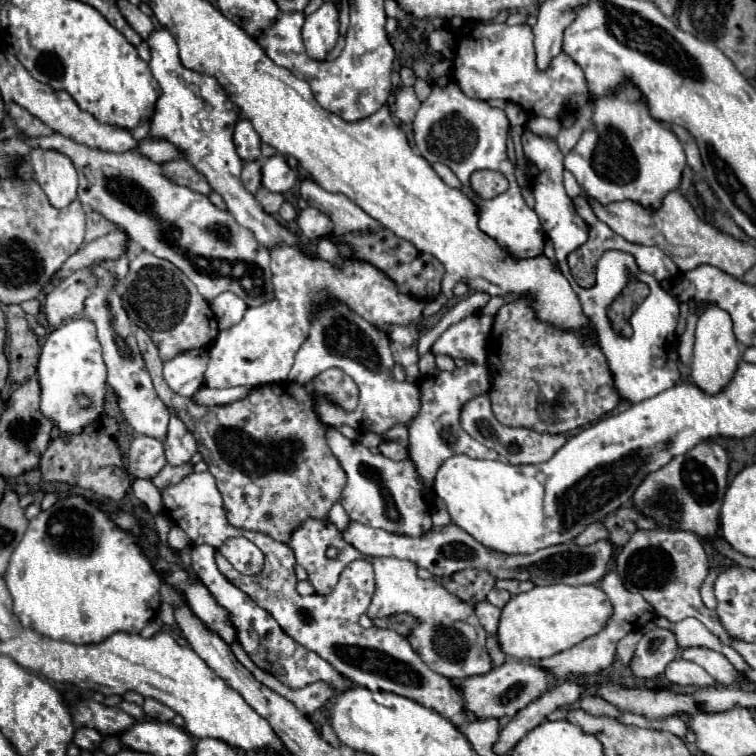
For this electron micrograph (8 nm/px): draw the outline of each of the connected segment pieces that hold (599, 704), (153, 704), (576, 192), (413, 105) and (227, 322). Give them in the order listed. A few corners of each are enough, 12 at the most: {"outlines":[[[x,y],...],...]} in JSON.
{"outlines":[[[595,698],[579,702],[587,714],[615,716],[621,714],[613,704]],[[145,698],[143,712],[159,722],[175,718],[169,706]],[[565,172],[563,184],[571,198],[581,196],[581,188],[571,172]],[[401,88],[397,94],[395,116],[411,124],[419,98],[413,88]],[[233,292],[211,302],[219,330],[241,322],[247,304]]]}

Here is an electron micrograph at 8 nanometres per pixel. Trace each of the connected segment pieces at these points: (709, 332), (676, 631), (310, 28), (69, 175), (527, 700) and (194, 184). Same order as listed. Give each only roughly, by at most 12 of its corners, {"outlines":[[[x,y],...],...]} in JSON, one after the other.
{"outlines":[[[707,304],[695,330],[693,384],[713,396],[741,362],[729,314]],[[697,618],[669,622],[658,627],[677,636],[679,648],[705,646],[721,652],[739,672],[749,664],[737,650],[723,644]],[[333,2],[309,14],[303,42],[313,60],[323,60],[339,38]],[[31,150],[35,180],[53,208],[77,198],[71,160]],[[507,658],[453,682],[465,714],[515,716],[549,686],[533,662]],[[185,158],[161,164],[163,176],[173,184],[201,194],[211,192]]]}

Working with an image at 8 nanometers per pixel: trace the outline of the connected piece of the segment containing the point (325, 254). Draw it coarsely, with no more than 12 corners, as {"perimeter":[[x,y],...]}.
{"perimeter":[[321,236],[317,256],[341,264],[337,244],[331,236]]}

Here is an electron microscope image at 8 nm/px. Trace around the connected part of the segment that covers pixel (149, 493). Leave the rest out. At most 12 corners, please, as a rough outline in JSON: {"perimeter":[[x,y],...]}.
{"perimeter":[[135,480],[133,494],[151,516],[163,514],[161,492],[151,480]]}

